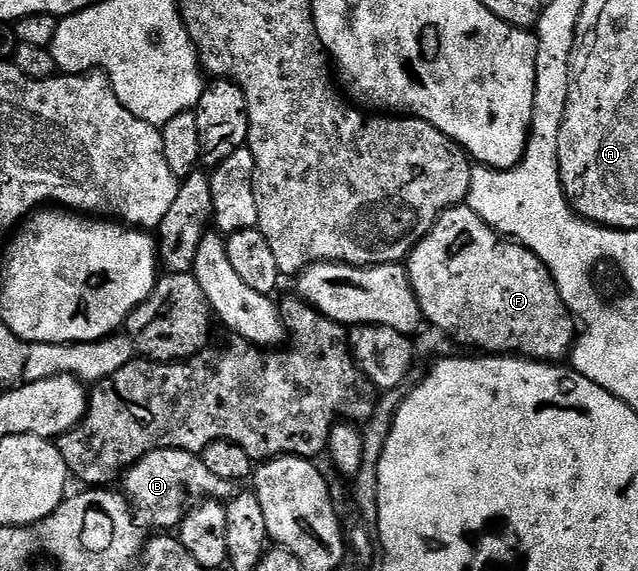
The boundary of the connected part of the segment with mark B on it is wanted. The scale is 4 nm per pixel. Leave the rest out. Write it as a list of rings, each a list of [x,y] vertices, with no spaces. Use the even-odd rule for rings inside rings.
[[[157,450],[140,459],[125,471],[124,497],[130,503],[135,519],[143,527],[155,526],[155,531],[170,532],[181,527],[192,503],[203,500],[226,500],[235,493],[235,483],[212,476],[201,457],[187,450]]]

